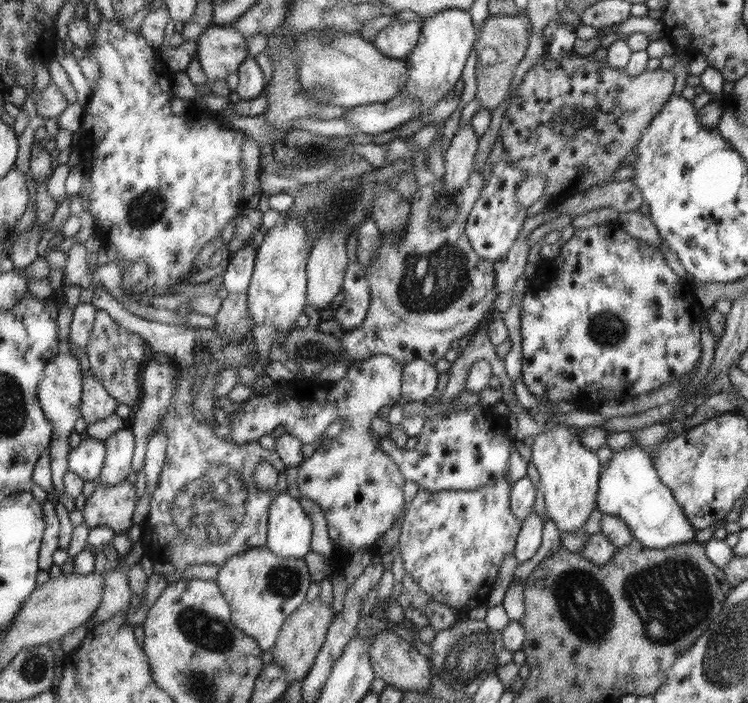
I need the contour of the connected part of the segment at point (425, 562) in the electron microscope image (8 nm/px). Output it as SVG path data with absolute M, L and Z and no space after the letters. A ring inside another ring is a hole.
M506 476L473 491L430 492L419 488L416 492L406 516L401 520L401 533L396 547L412 580L436 602L455 608L458 612L468 610L473 613L477 607L486 606L500 565L508 554L516 550L517 536L521 530L522 522L510 508L511 489L512 484Z

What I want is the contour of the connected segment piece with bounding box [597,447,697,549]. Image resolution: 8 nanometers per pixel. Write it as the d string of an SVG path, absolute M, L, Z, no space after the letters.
M628 447L613 451L612 458L603 467L601 484L598 487L598 510L624 521L634 538L646 548L665 549L675 544L695 540L696 528L690 524L685 510L678 504L671 488L661 480L650 455L640 447Z

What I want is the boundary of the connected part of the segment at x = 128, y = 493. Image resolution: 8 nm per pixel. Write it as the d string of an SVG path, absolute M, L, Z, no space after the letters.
M129 478L118 486L98 484L92 495L87 498L82 515L88 528L107 526L118 534L133 525L135 506L135 481Z

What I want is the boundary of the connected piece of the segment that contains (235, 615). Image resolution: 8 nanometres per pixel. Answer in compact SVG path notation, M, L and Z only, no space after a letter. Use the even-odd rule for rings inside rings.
M268 547L251 548L246 552L235 554L220 566L216 577L217 585L221 588L222 596L229 601L232 609L232 621L236 628L242 629L248 636L254 637L261 648L270 650L276 646L278 635L285 620L306 602L306 591L310 586L310 573L304 559L286 558L273 553Z

